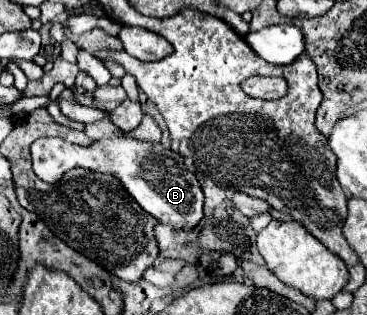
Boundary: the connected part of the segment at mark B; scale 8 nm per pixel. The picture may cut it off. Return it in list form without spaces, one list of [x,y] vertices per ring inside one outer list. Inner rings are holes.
[[[127,136],[121,138],[109,138],[109,140],[97,140],[93,146],[81,148],[77,144],[71,144],[63,138],[39,138],[31,144],[31,156],[33,156],[33,170],[35,174],[43,180],[43,182],[57,182],[67,170],[71,168],[85,168],[85,170],[93,170],[93,172],[107,172],[107,174],[115,174],[125,190],[139,202],[139,206],[153,214],[161,224],[169,224],[175,230],[193,230],[201,220],[203,220],[203,190],[199,186],[199,180],[195,178],[195,174],[187,168],[185,158],[169,148],[163,148],[161,144],[149,144],[149,142],[139,142]]]

